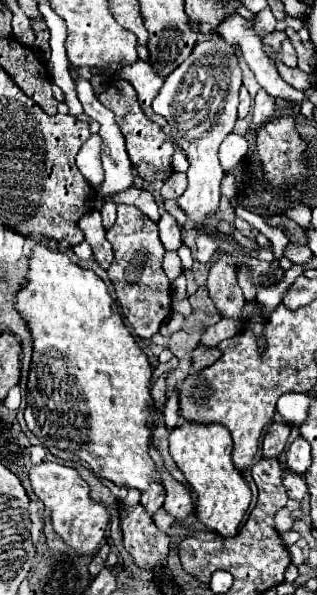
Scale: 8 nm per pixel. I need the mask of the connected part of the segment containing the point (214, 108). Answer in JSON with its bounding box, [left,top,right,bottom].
[152,40,242,262]

